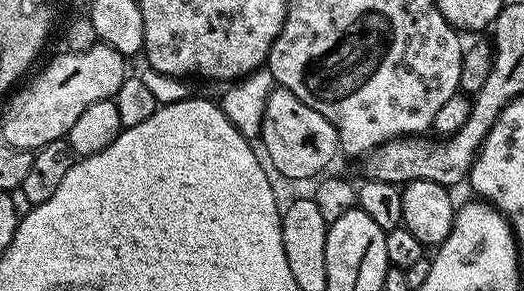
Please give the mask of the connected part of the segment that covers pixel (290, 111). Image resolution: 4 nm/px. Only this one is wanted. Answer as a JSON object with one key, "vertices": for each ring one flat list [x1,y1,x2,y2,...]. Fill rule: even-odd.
{"vertices":[[281,87,274,88,268,95,262,120,261,141,266,148,264,157,269,168,273,172,275,169,280,176,287,177,290,181,306,181,309,177,317,178,325,174,330,160,340,153,338,132,332,122,324,115,320,115,320,111,308,107,308,103,296,99,292,91]]}

